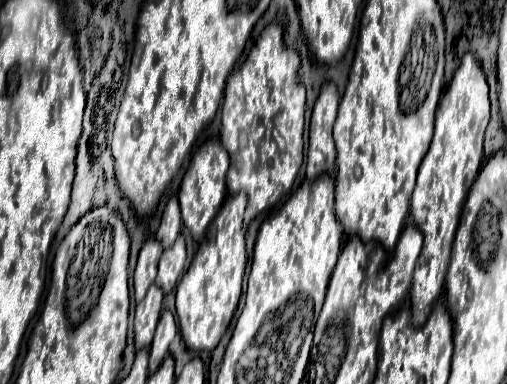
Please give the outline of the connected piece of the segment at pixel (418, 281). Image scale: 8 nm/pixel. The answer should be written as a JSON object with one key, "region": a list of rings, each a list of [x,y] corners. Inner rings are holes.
{"region":[[[468,52],[462,56],[460,66],[440,98],[436,120],[434,120],[434,138],[428,154],[424,156],[416,188],[410,202],[410,214],[416,228],[424,234],[424,246],[418,256],[418,264],[412,280],[412,324],[420,326],[430,314],[436,298],[444,288],[444,276],[450,262],[450,248],[454,240],[454,232],[458,228],[458,218],[470,190],[470,184],[478,176],[482,164],[482,142],[484,130],[490,118],[490,100],[488,100],[488,84],[482,68]]]}

